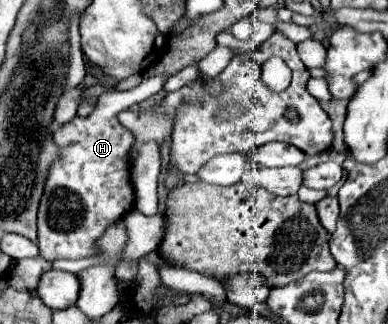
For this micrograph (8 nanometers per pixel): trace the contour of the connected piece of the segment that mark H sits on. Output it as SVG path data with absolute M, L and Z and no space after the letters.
M166 77L144 79L130 91L108 91L98 97L96 109L88 117L74 117L64 123L54 141L60 149L60 159L50 167L38 213L38 249L46 261L82 259L96 255L96 239L104 229L126 215L134 205L134 189L128 175L128 151L134 141L116 115L138 101L158 93Z

